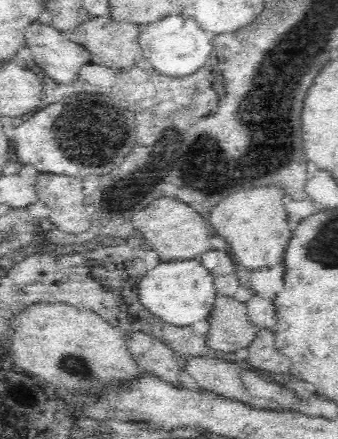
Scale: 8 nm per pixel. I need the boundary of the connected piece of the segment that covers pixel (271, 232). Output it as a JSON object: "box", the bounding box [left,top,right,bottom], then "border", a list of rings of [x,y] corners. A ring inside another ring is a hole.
{"box":[212,186,292,271],"border":[[[260,186],[236,191],[232,197],[220,199],[220,203],[212,209],[212,227],[229,243],[229,252],[238,264],[251,271],[256,267],[274,265],[283,259],[292,235],[285,208],[286,197],[282,187]]]}

